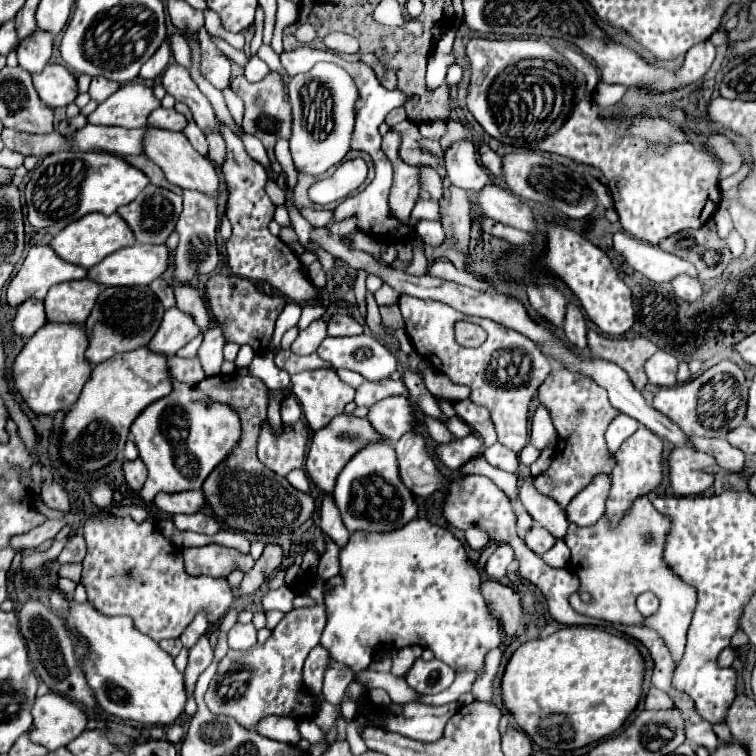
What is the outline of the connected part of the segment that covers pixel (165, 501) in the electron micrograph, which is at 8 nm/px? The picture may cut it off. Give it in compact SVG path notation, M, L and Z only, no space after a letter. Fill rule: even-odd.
M181 491L181 493L157 493L153 503L173 515L173 513L197 513L205 507L203 491Z

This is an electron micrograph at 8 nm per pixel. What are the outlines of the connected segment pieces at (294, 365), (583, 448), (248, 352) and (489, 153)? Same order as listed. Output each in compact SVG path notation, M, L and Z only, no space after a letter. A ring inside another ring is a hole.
M279 351L275 355L275 365L279 369L287 371L289 375L295 375L295 373L301 373L301 371L307 371L307 369L317 369L317 367L329 369L329 365L323 363L317 353L307 355L307 357L299 357L299 355L291 353L291 351Z
M555 365L551 375L539 387L539 401L549 407L559 439L557 455L553 457L551 467L545 473L533 477L533 485L539 493L555 499L565 509L571 499L591 483L595 475L611 473L613 459L607 453L605 431L609 423L619 415L619 409L609 403L607 391L591 377L573 373L569 369L563 371L561 365Z
M249 345L241 346L239 355L237 355L237 359L235 359L235 365L237 365L237 367L247 367L247 365L251 363L253 355L255 355L255 351L253 351Z
M485 143L479 145L479 157L481 163L497 177L501 177L501 155L497 155L493 149L489 149Z

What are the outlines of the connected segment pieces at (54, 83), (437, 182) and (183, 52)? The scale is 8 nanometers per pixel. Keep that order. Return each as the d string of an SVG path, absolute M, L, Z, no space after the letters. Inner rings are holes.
M45 65L45 71L33 75L33 85L49 107L67 107L77 97L77 79L63 65Z
M419 165L419 181L421 181L421 191L427 191L431 199L441 197L441 179L437 177L435 169L429 165Z
M175 32L169 35L169 41L175 61L190 71L192 64L191 51L184 37Z

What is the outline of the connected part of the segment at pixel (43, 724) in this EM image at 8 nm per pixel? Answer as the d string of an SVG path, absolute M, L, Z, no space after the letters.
M57 693L37 697L31 715L33 725L29 727L27 735L35 745L47 747L49 751L69 745L87 725L85 711Z

